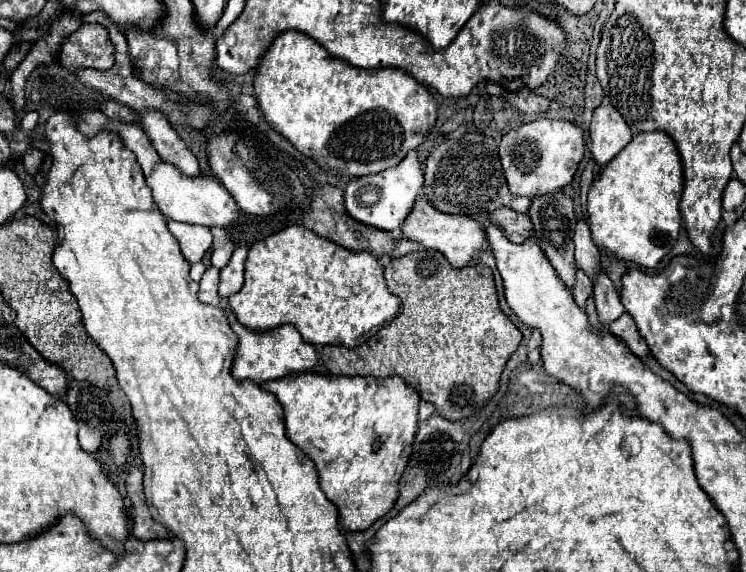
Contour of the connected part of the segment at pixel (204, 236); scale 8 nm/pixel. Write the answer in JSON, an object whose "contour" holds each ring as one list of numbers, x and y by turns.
{"contour":[[168,221,168,229,178,239,182,247,182,255,190,263,202,261,204,253,212,247,212,233,204,225,188,225,178,221]]}

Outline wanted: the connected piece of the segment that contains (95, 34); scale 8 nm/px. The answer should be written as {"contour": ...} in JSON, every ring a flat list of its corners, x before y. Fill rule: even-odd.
{"contour":[[82,23,62,41,58,63,70,73,76,67,108,71,114,65,114,45,108,31,98,23]]}

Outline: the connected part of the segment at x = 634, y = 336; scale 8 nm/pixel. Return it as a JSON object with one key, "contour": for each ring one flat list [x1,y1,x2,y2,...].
{"contour":[[622,313,622,315,618,317,618,321,614,321,612,325,608,325,608,331,610,331,614,337,622,339,622,341,630,347,630,351,634,351,636,357,644,359,644,357,648,355,648,345,646,345,646,341,640,337,640,333,638,333,638,329,636,329,636,325,634,325,634,319,632,319,628,313]]}

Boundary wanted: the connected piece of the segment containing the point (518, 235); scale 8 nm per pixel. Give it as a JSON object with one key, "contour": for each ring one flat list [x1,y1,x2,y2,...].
{"contour":[[500,207,498,211,494,211,494,215,488,215,494,223,498,223,500,227,504,227,506,237,512,243,524,243,526,239,530,239,530,235,534,237,534,229,532,229,532,221,528,215,512,211,508,207]]}

